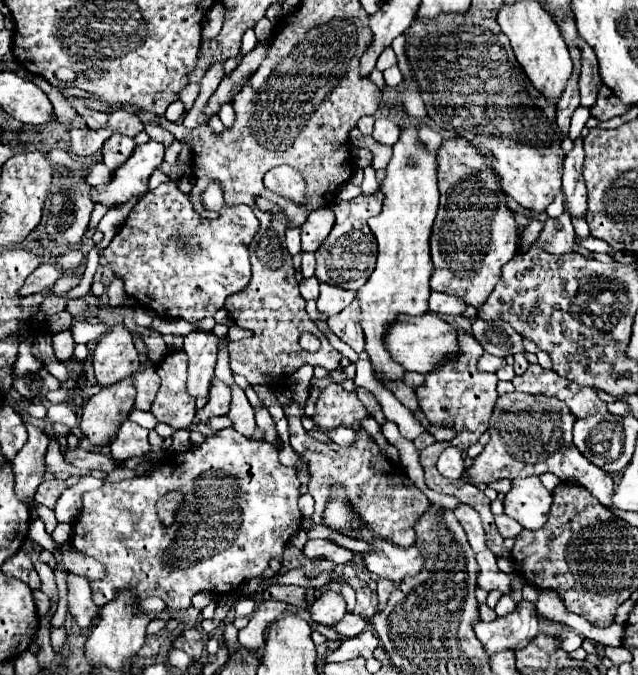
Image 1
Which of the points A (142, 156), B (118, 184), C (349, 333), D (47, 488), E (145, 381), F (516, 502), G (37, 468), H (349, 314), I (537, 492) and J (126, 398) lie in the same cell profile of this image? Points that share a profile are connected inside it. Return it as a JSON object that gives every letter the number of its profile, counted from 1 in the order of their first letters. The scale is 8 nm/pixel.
{"A":1,"B":1,"C":2,"D":3,"E":4,"F":5,"G":6,"H":2,"I":5,"J":7}

